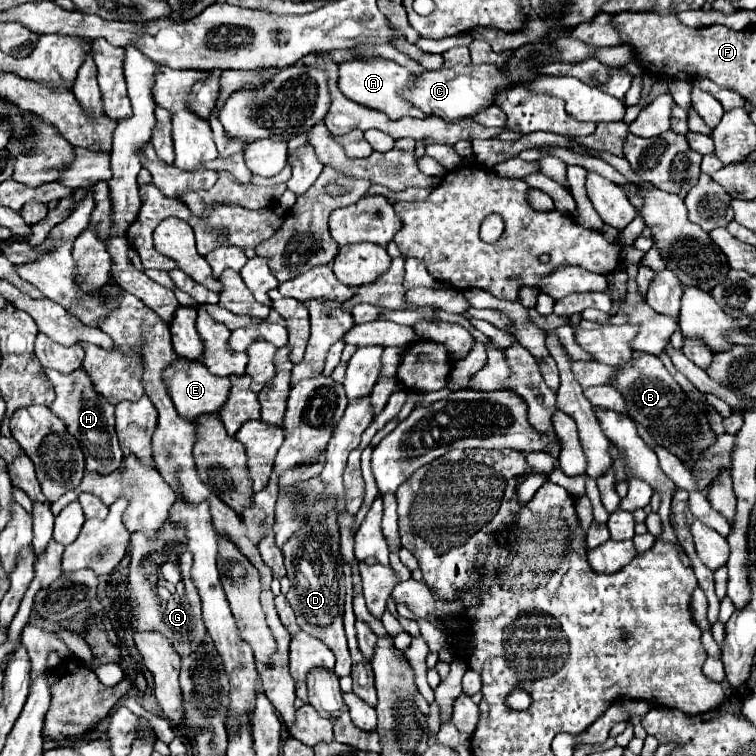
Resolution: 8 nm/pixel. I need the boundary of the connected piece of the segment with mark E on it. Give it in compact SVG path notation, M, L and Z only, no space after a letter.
M175 359L175 363L167 367L167 391L171 391L171 401L175 403L175 409L179 411L179 415L193 421L195 417L205 413L209 415L219 413L219 409L223 407L229 395L229 379L211 375L201 361L187 363L187 359Z

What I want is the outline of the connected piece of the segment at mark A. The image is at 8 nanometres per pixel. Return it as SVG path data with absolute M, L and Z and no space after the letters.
M351 59L347 63L339 63L339 91L365 107L383 111L389 119L401 119L405 115L409 117L425 117L423 111L409 105L405 99L401 99L399 91L405 87L413 87L411 73L405 67L399 67L397 63L385 61L385 59Z

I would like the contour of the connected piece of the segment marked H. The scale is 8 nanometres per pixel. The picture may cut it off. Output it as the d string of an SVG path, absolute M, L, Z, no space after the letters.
M45 369L45 373L51 379L55 393L57 393L51 409L57 411L57 417L65 423L67 431L81 443L81 449L83 449L85 461L87 461L87 471L95 471L99 475L117 471L121 465L123 453L119 449L117 435L115 435L113 405L109 405L105 397L95 393L93 383L83 369L73 371L71 375L61 375L59 371L53 371L53 369Z

